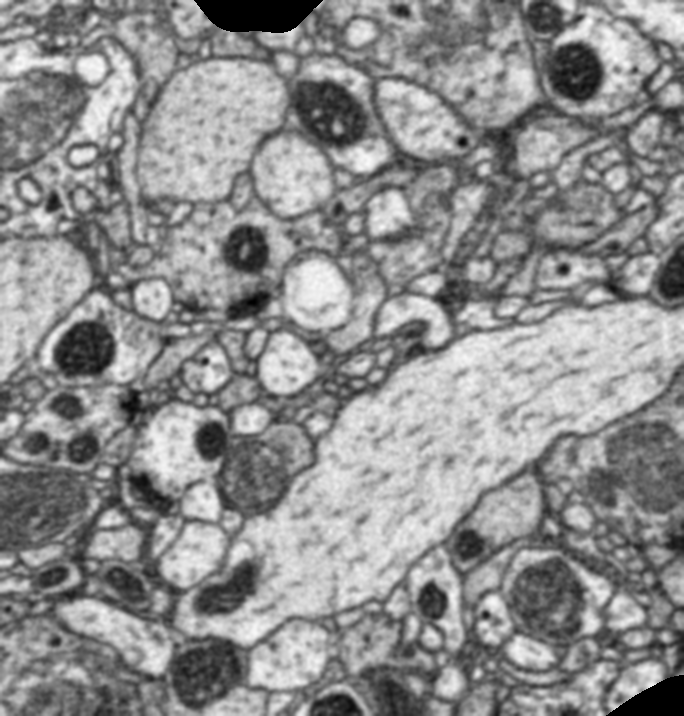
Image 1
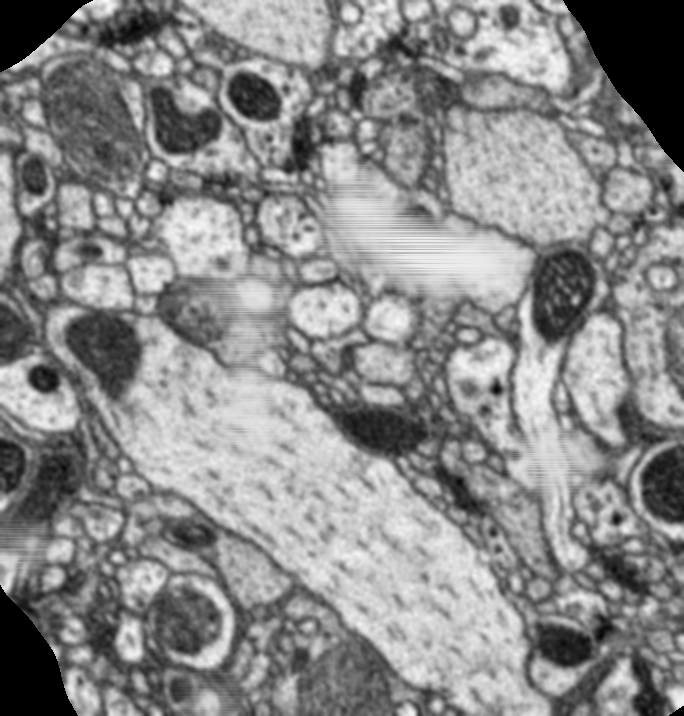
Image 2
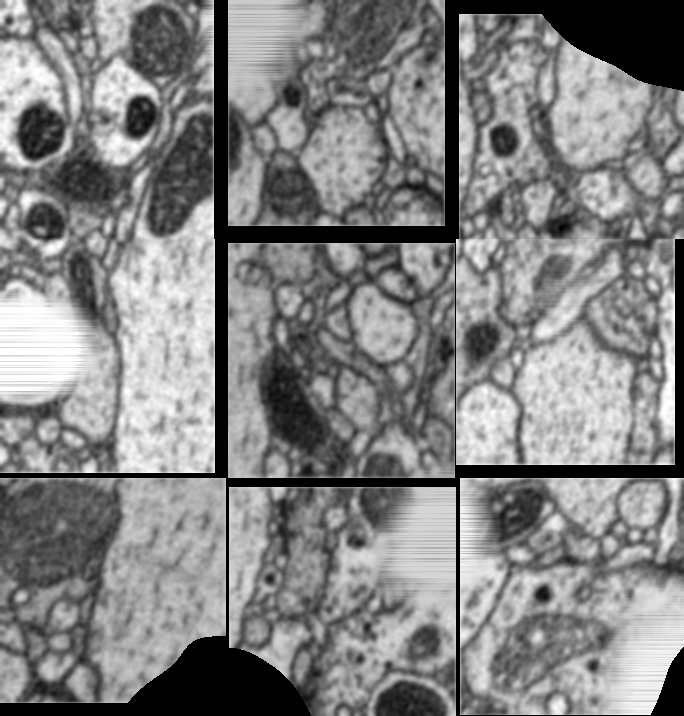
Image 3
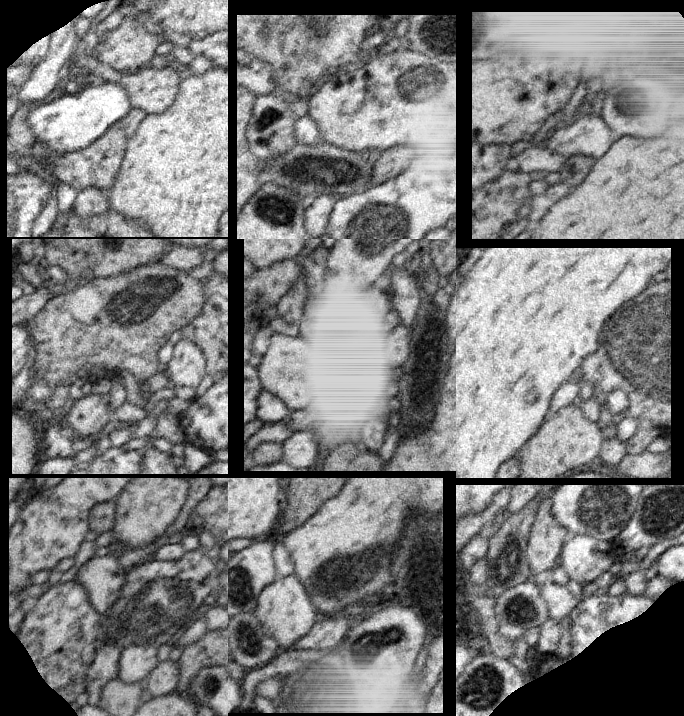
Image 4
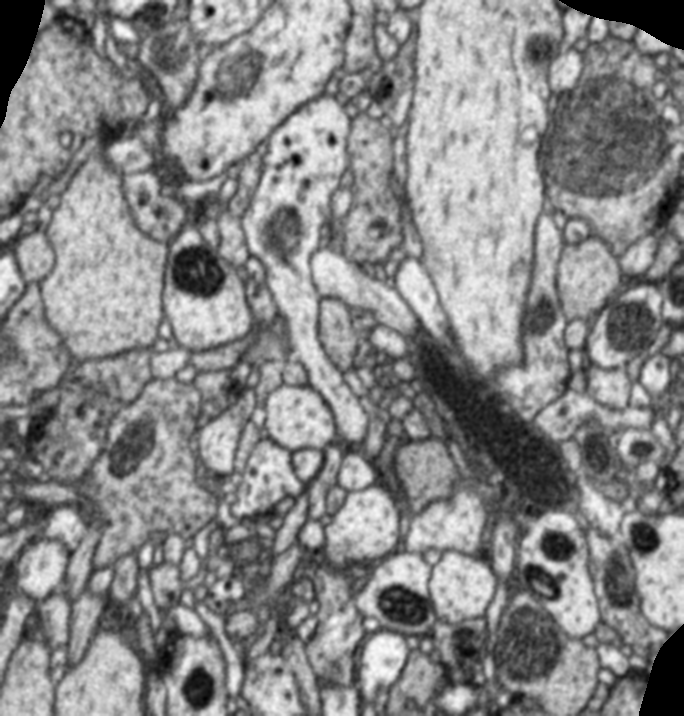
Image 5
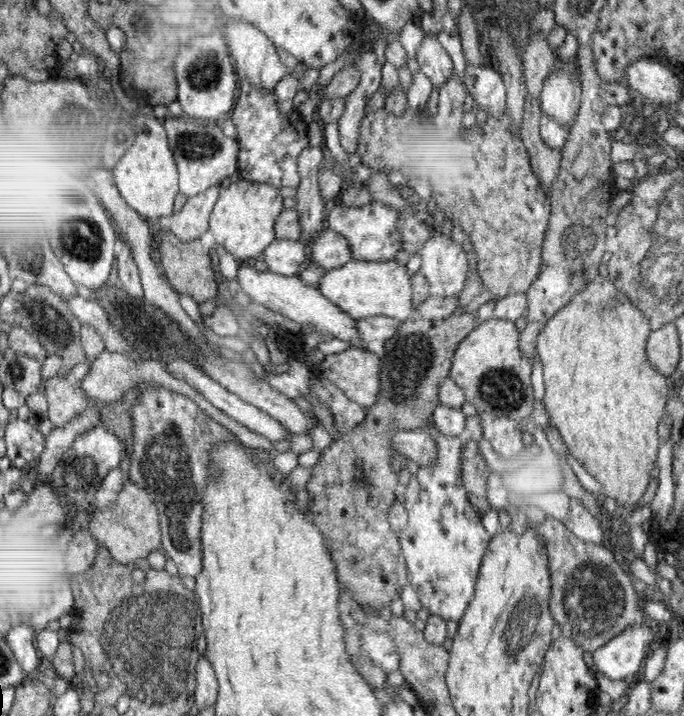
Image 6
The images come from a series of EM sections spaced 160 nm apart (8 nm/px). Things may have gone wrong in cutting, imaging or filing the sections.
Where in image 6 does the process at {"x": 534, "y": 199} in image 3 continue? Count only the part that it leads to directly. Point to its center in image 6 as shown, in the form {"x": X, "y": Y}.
{"x": 433, "y": 59}

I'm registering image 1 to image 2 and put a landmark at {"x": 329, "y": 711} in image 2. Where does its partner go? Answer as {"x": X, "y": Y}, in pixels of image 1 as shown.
{"x": 659, "y": 485}

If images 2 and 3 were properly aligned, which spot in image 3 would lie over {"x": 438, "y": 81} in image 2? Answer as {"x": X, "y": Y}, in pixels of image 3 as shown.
{"x": 608, "y": 264}

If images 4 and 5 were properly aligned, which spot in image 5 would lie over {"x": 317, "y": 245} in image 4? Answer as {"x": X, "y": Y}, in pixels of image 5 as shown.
{"x": 247, "y": 296}

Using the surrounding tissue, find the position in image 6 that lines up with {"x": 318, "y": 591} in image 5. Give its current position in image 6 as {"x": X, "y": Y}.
{"x": 289, "y": 133}

